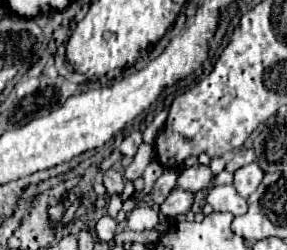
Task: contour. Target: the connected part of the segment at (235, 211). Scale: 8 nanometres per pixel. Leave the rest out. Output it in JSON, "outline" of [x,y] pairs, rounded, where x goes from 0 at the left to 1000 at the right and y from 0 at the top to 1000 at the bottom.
{"outline":[[[812,744],[735,752],[721,776],[721,816],[735,816],[749,848],[805,848],[812,864],[861,848],[861,800],[840,792]]]}

